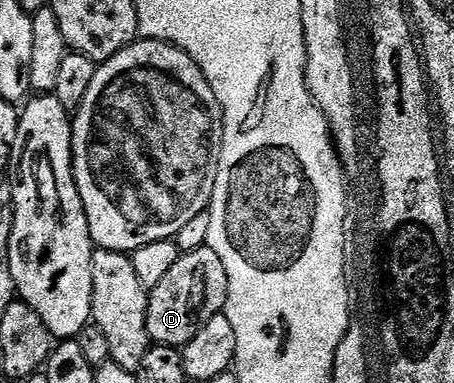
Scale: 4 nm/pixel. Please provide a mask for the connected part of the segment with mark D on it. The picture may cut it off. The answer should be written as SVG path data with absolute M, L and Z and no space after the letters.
M202 247L197 250L180 252L177 263L149 290L147 298L147 336L156 345L167 345L179 349L187 345L197 331L209 319L227 308L229 279L225 275L225 263L217 259L217 251Z

